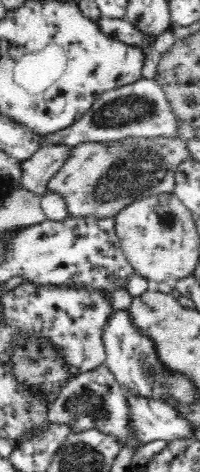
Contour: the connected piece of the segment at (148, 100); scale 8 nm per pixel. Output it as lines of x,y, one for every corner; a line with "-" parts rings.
144,77
133,84
126,84
113,90
100,94
93,106
75,124
63,130
46,134
41,137
46,144
59,144
61,146
77,146
82,142
107,142
127,137
175,138
179,136
179,119
175,116
163,87
154,79

